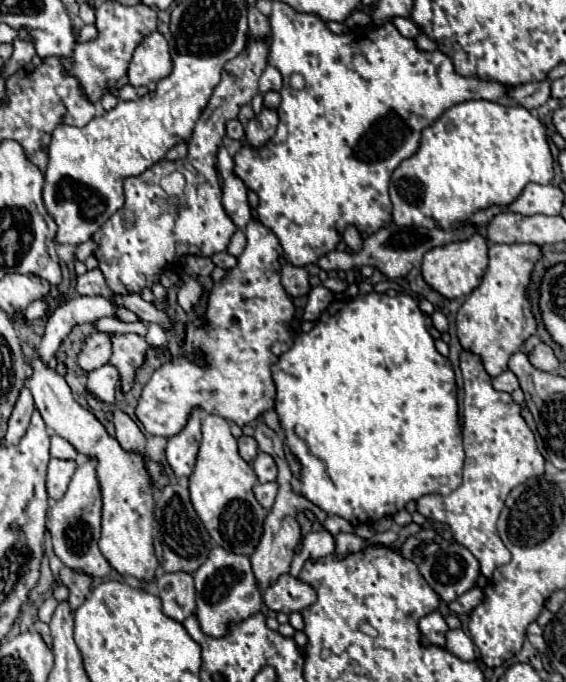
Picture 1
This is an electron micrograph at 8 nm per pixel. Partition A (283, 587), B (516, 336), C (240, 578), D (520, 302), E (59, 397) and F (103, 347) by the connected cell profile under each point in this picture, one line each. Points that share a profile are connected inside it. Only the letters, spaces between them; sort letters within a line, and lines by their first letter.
A
B D
C
E
F

